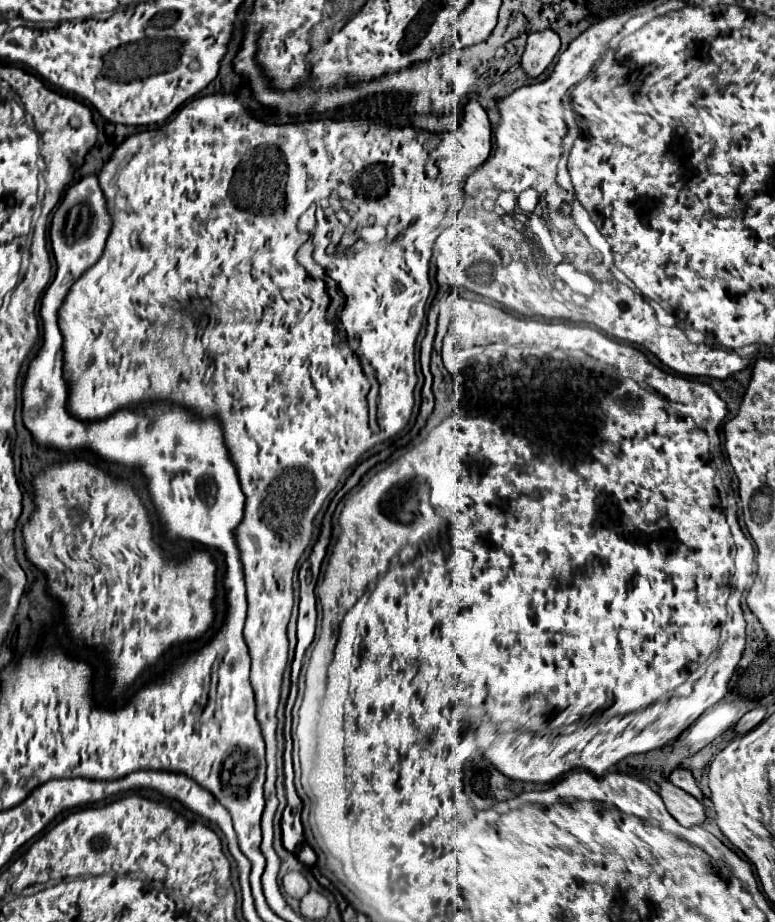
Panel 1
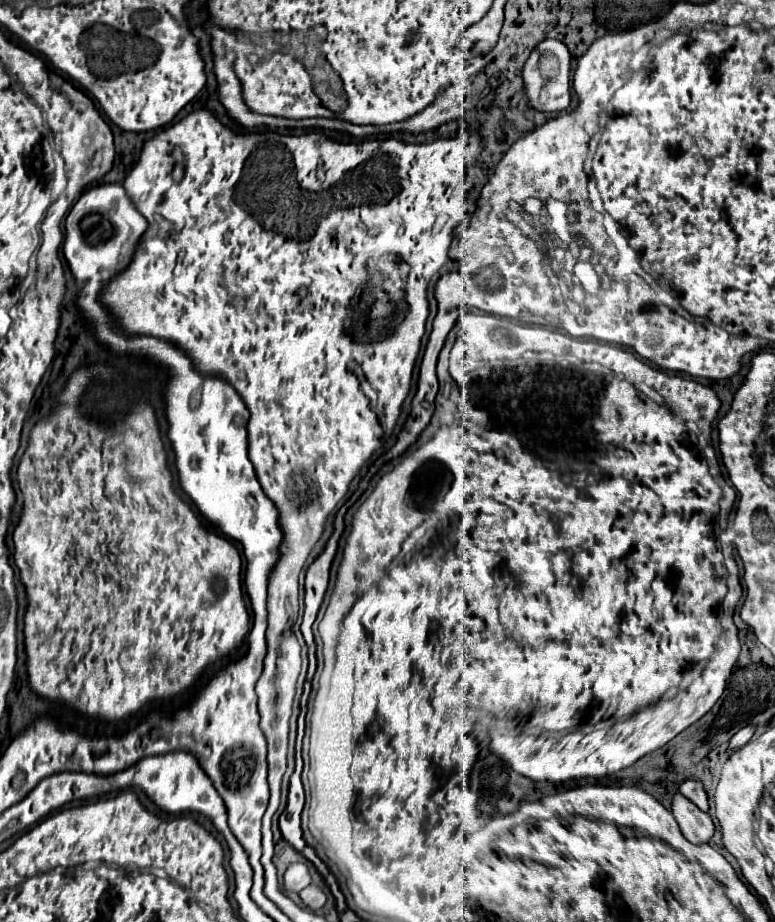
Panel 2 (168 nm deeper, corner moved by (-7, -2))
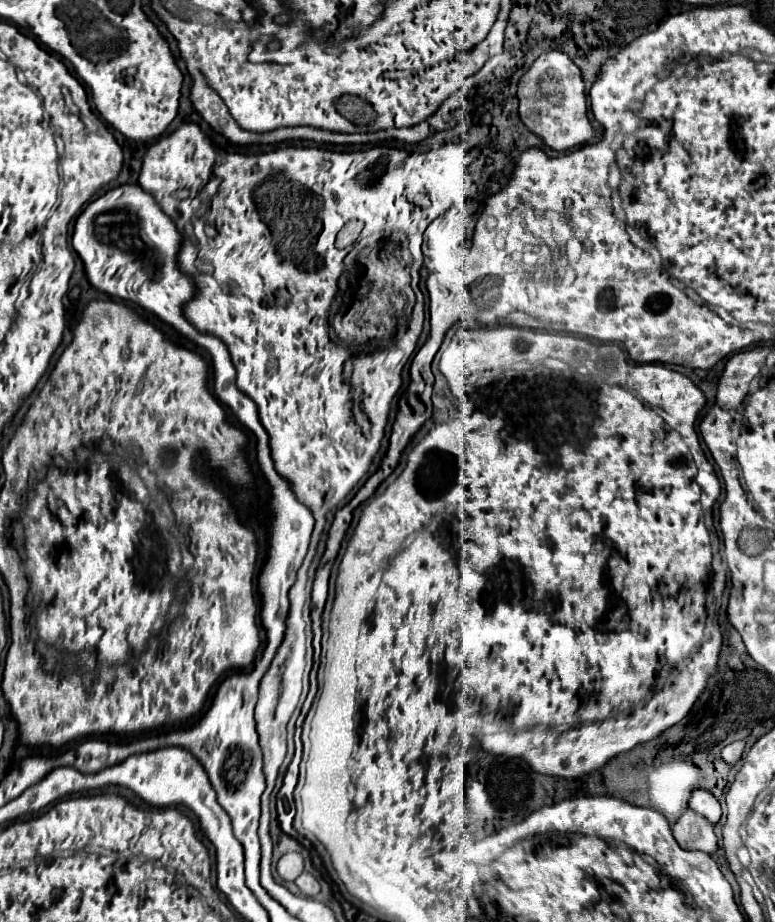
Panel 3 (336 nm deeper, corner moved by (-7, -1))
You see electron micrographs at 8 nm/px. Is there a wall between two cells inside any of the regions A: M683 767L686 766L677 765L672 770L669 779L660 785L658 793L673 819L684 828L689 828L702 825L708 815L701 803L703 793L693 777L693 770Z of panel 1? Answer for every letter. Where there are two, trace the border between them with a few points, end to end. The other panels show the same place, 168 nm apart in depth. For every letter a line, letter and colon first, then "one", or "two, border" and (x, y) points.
A: two, border (667, 779), (684, 790), (700, 801)

